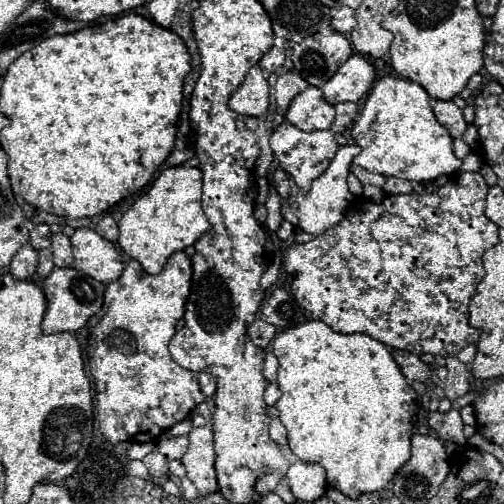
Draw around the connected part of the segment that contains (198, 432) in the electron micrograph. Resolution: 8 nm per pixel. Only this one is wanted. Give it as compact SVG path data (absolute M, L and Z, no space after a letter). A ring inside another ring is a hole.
M209 426L191 430L189 448L183 454L181 462L187 470L187 478L197 486L199 494L207 494L217 488L213 430Z

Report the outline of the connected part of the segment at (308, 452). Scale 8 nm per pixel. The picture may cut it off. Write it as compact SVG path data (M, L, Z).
M311 320L305 322L297 328L285 330L281 332L273 344L271 344L271 354L279 358L279 374L277 374L277 386L281 390L281 398L275 404L277 412L279 412L279 420L281 424L287 428L287 440L289 440L289 448L295 454L297 460L307 462L307 464L319 464L325 468L327 472L327 486L333 490L339 490L341 494L349 496L349 498L359 498L361 494L380 492L390 481L393 480L399 466L403 462L407 462L407 458L411 458L411 446L409 446L409 434L413 434L412 417L419 410L418 395L416 391L409 385L407 378L403 378L401 368L395 364L395 360L391 358L389 350L385 344L381 344L379 340L367 336L367 334L341 334L331 330L327 324L319 322L319 320Z

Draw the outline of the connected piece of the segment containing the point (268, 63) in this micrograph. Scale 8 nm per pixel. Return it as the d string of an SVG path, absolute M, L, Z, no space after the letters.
M271 46L267 50L267 54L263 54L263 58L259 60L259 66L263 66L267 72L273 72L279 66L283 66L283 62L285 62L285 50L277 48L277 46Z

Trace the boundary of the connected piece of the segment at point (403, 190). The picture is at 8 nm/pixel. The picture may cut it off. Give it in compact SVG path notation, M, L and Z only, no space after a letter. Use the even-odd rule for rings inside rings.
M389 176L387 184L383 186L383 191L387 195L409 194L413 190L411 182L405 178L397 178L397 176Z

